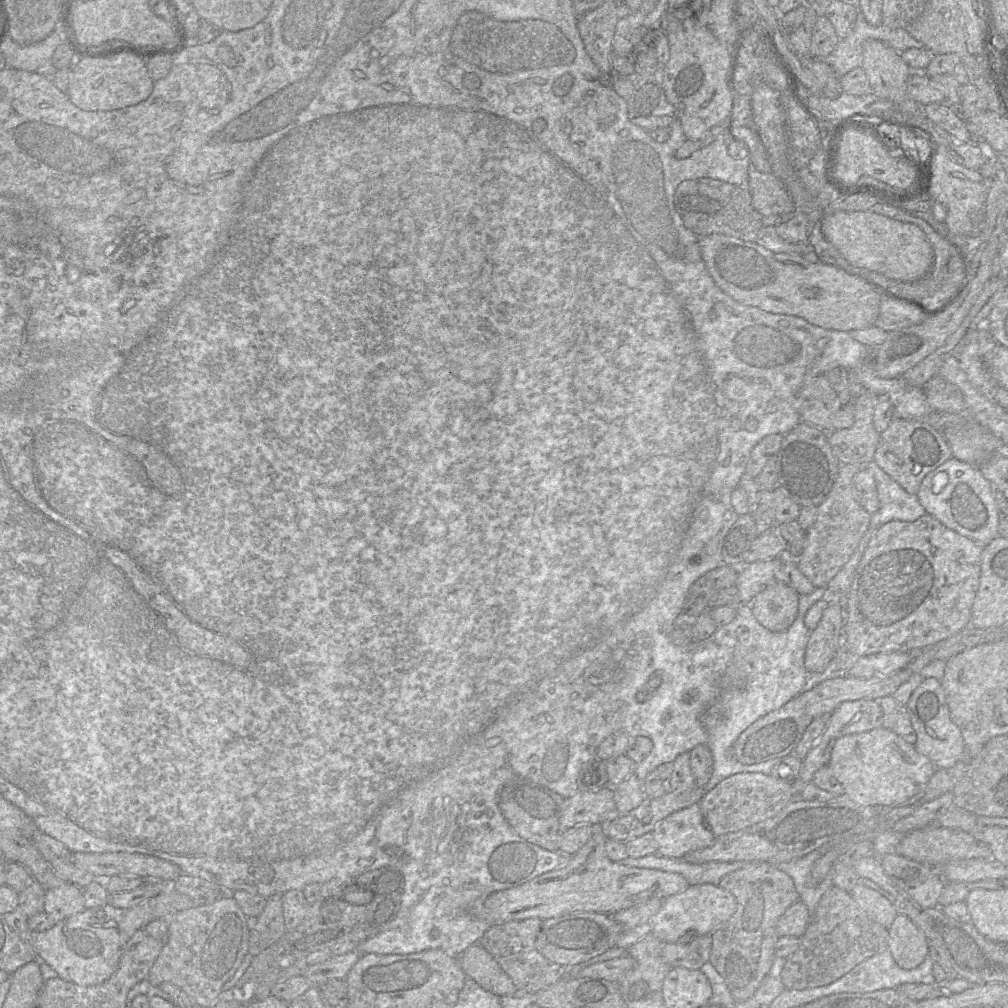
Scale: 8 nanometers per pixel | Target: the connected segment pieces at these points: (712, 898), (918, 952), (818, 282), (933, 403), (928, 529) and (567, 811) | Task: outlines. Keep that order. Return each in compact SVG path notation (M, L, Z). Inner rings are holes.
M690 885L686 890L664 899L659 911L651 918L651 934L663 943L677 943L687 931L695 937L711 934L732 917L736 908L735 897L719 885Z
M898 914L888 928L888 948L896 964L906 970L920 965L928 955L924 933L904 914Z
M712 234L700 238L700 252L705 266L717 286L735 301L759 308L772 314L785 314L803 318L824 329L849 332L874 326L882 294L865 279L822 262L810 262L798 253L779 253L756 242Z
M933 376L922 388L933 411L967 413L967 405L960 388L941 376Z
M925 513L912 522L893 520L881 525L872 535L857 567L850 590L844 600L842 645L830 663L830 675L846 675L860 657L891 652L918 652L949 638L970 626L972 605L980 584L981 554L983 546L949 529L934 516Z
M605 786L596 791L578 792L565 799L559 818L559 829L564 833L579 825L605 824L616 812L615 791Z

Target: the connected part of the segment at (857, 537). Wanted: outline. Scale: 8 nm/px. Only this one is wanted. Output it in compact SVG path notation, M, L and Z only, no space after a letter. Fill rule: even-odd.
M842 464L825 500L817 507L816 521L806 531L806 545L796 560L799 570L815 588L827 587L847 563L870 527L871 515L856 500L853 479L861 467Z

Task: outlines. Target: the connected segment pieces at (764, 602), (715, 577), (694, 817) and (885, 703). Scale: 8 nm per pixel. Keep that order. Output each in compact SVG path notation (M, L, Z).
M774 580L750 603L756 620L772 632L787 630L798 616L798 592L783 582Z
M720 565L696 580L689 588L687 599L703 598L707 609L720 606L738 606L736 585L739 567Z
M699 804L672 813L655 826L652 834L657 854L674 859L706 848L715 840L705 824Z
M885 696L875 699L883 710L882 726L899 735L907 743L914 745L916 733L911 725L911 719L906 706L898 703L894 697Z

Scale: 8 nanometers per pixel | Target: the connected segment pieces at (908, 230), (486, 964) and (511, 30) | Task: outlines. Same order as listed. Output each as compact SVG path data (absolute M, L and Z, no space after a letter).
M870 210L826 213L821 220L821 231L851 265L866 268L894 280L919 280L933 264L934 250L918 226L896 221Z
M474 944L459 957L467 978L498 997L514 993L516 986L498 962L480 944Z
M465 12L458 20L450 41L457 57L494 73L511 73L571 63L575 48L554 24L541 19L499 21L482 12Z

